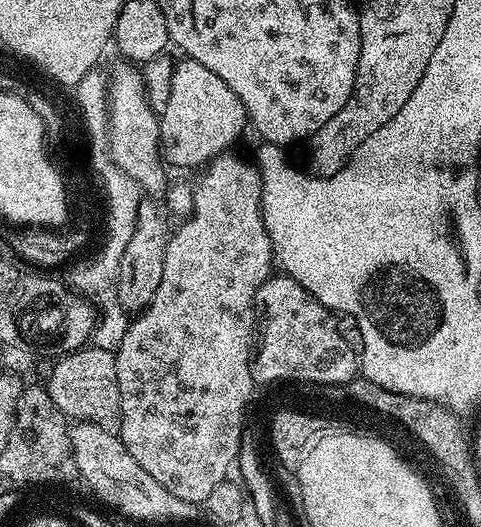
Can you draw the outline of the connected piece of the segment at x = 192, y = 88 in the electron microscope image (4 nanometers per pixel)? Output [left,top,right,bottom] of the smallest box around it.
[160,59,249,169]

